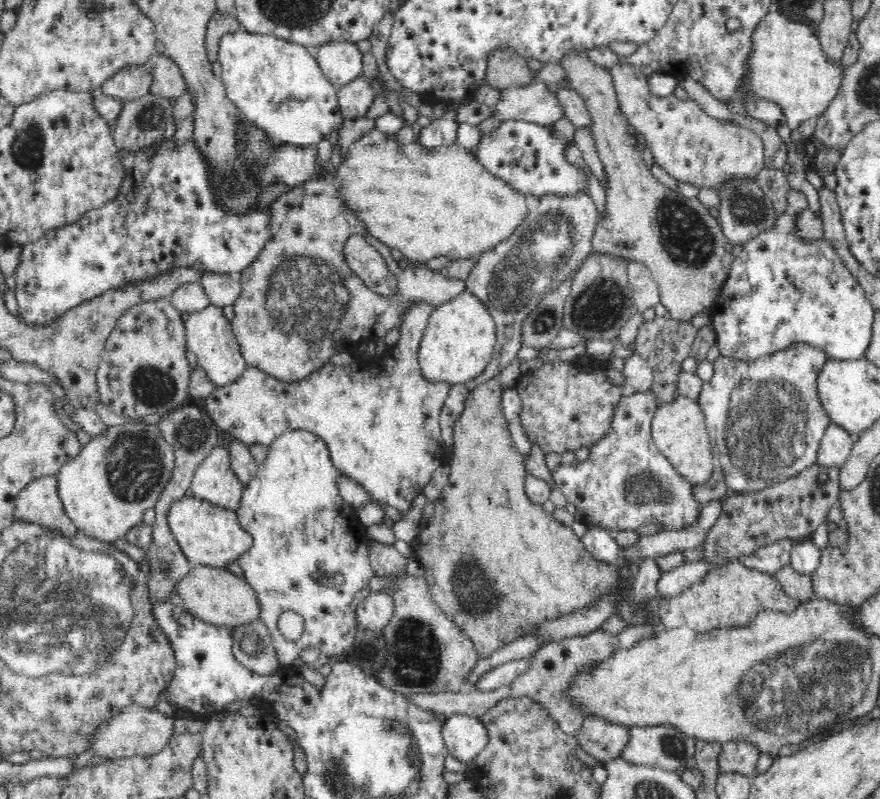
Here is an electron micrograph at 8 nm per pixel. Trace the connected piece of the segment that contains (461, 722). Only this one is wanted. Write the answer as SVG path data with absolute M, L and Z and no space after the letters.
M467 714L443 718L442 735L448 753L466 765L480 757L489 741L481 719Z

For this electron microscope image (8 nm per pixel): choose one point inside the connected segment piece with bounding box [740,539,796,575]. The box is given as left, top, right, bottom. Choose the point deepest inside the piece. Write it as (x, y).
(769, 559)

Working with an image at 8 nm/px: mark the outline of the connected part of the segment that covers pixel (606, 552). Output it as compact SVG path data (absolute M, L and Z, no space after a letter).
M589 527L581 537L581 542L586 551L602 563L615 564L622 558L620 547L616 544L613 533L602 527Z

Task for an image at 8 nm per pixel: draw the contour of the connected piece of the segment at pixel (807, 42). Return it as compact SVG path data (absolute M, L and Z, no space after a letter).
M768 12L752 32L746 91L780 105L790 129L798 128L808 118L821 117L841 83L841 66L827 60L817 32L810 26L794 24L778 12Z

